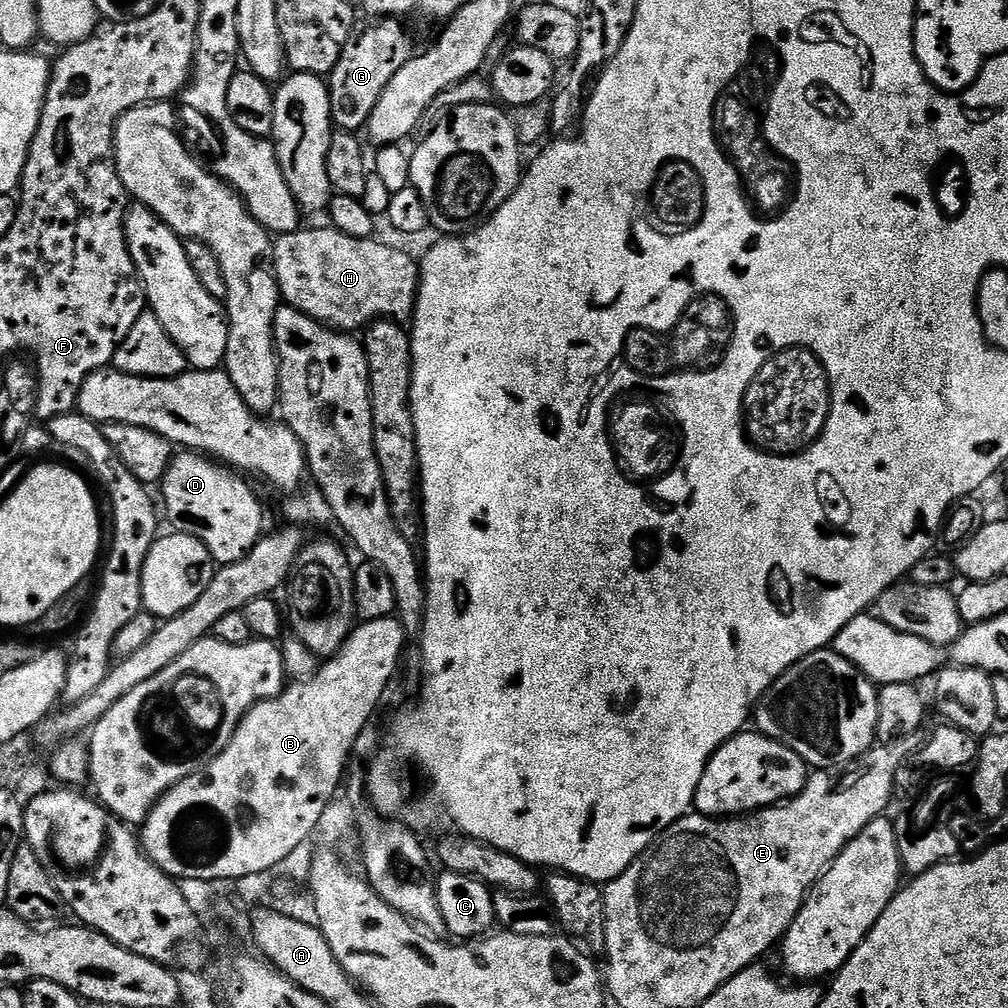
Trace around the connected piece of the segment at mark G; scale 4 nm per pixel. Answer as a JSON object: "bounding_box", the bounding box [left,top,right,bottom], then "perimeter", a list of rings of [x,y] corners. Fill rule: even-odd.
{"bounding_box":[327,18,414,133],"perimeter":[[[376,18],[369,28],[357,31],[346,42],[334,70],[327,77],[328,97],[332,111],[333,125],[342,132],[359,133],[365,127],[378,106],[378,98],[386,86],[390,86],[390,78],[406,66],[406,62],[414,55],[412,40],[396,18]]]}

